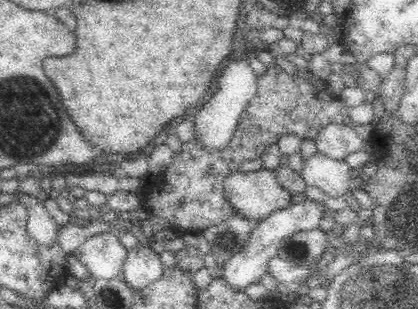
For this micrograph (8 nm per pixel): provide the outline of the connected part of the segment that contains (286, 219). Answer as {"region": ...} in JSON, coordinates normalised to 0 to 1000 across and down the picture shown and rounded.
{"region":[[[727,644],[720,657],[701,657],[689,670],[667,676],[639,696],[639,702],[612,731],[598,770],[569,819],[560,819],[545,845],[536,848],[536,883],[526,890],[529,909],[548,942],[579,942],[589,929],[610,919],[634,887],[636,854],[644,832],[663,822],[665,803],[684,767],[696,767],[708,751],[742,748],[763,735],[766,715],[794,696],[794,680],[770,650]]]}

